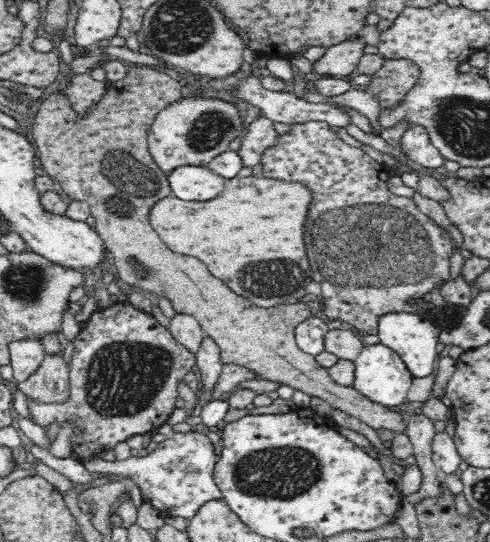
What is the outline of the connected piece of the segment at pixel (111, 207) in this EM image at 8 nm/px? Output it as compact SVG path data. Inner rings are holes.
M147 65L128 66L128 73L120 81L108 81L100 101L96 101L86 113L76 113L67 97L59 90L46 95L30 123L30 135L34 148L38 149L37 165L44 173L58 181L61 188L73 200L85 201L90 206L90 217L94 217L94 229L105 242L106 249L114 256L118 278L128 286L139 287L154 301L165 297L176 315L190 315L202 326L205 335L212 338L221 351L223 363L235 363L256 372L260 378L287 385L312 397L328 401L333 409L341 409L358 417L372 429L388 429L394 435L405 433L406 415L390 410L390 407L376 403L363 396L353 387L335 383L325 367L315 356L302 351L295 340L295 329L302 321L312 316L310 305L305 302L279 304L275 307L257 307L246 297L230 291L220 279L212 277L206 265L194 257L182 257L171 251L160 240L158 233L148 221L150 207L162 197L172 196L172 188L163 172L149 152L149 129L155 117L164 108L181 100L183 83L172 73Z

